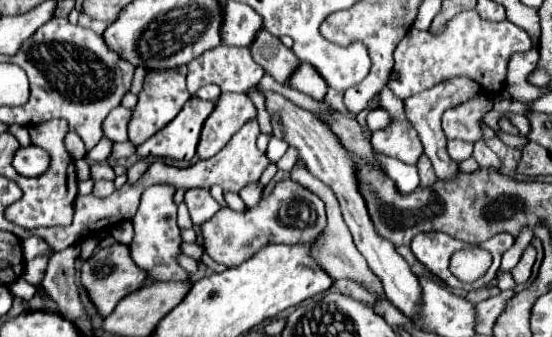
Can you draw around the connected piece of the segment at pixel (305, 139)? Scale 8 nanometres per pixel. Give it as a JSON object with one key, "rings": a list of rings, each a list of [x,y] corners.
{"rings":[[[256,88],[262,96],[264,96],[264,106],[266,112],[270,114],[270,118],[278,116],[278,122],[282,124],[282,140],[288,142],[290,146],[298,148],[300,158],[306,162],[308,170],[320,178],[326,186],[332,188],[332,192],[338,198],[344,222],[348,224],[354,244],[360,250],[360,254],[366,258],[370,270],[380,278],[384,292],[388,296],[388,300],[408,318],[414,320],[414,302],[418,302],[418,292],[422,292],[422,288],[418,286],[418,278],[410,272],[406,260],[396,252],[396,248],[392,246],[390,240],[382,238],[376,230],[374,224],[370,222],[370,214],[366,210],[366,202],[358,190],[358,168],[356,162],[346,154],[346,150],[340,146],[338,138],[328,130],[328,126],[318,120],[312,112],[302,110],[300,106],[292,104],[290,100],[286,100],[282,94],[278,92],[270,92],[270,90],[260,90]]]}

